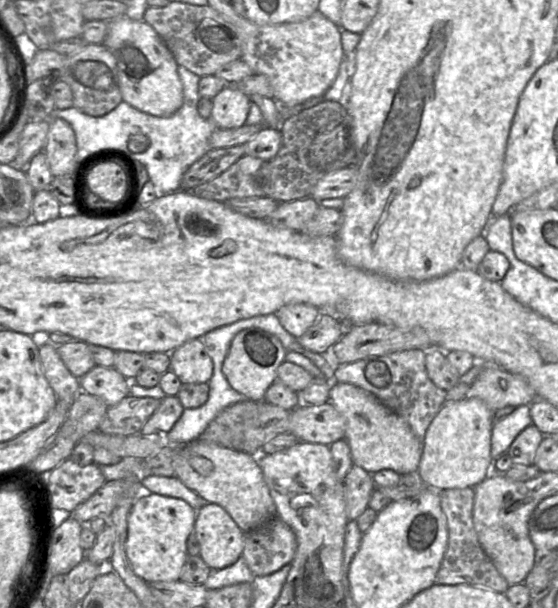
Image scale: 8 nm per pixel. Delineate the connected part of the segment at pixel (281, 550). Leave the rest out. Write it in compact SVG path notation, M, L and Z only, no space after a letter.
M279 517L244 534L242 557L254 576L271 574L290 564L295 556L297 549L295 534Z

